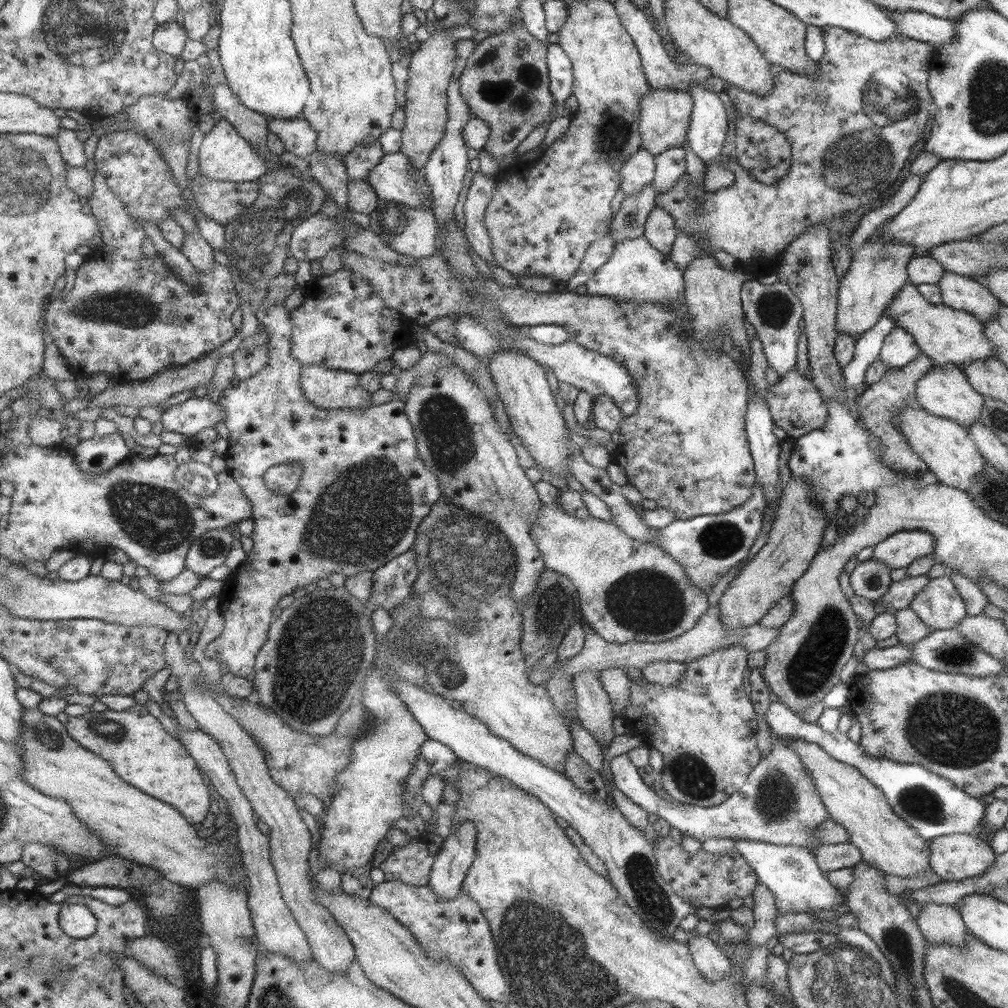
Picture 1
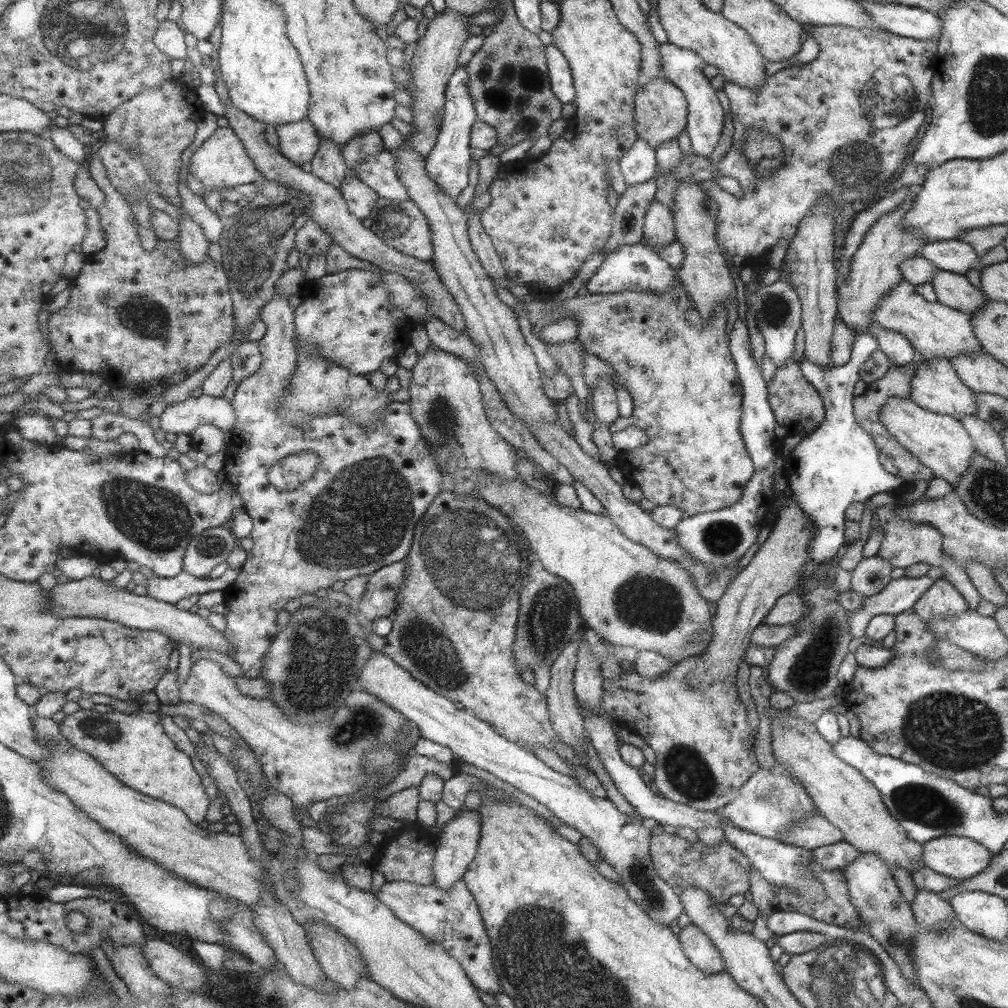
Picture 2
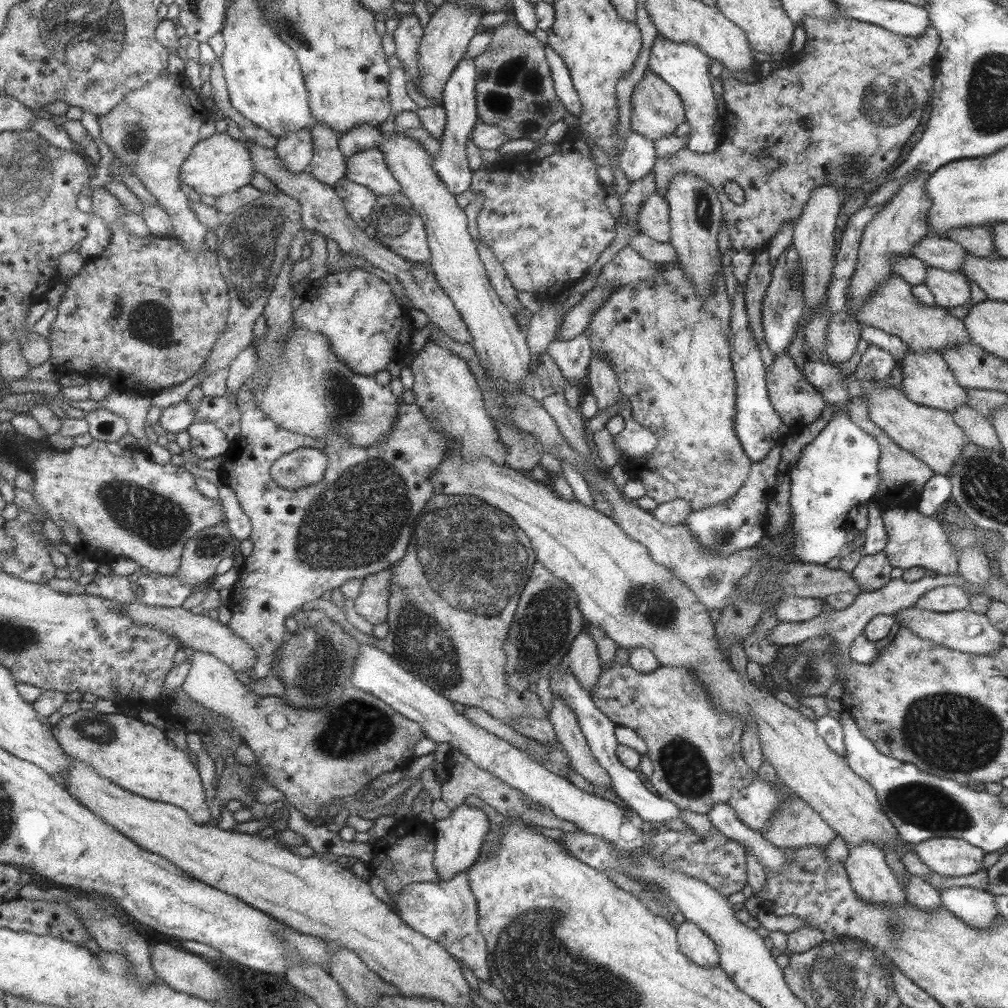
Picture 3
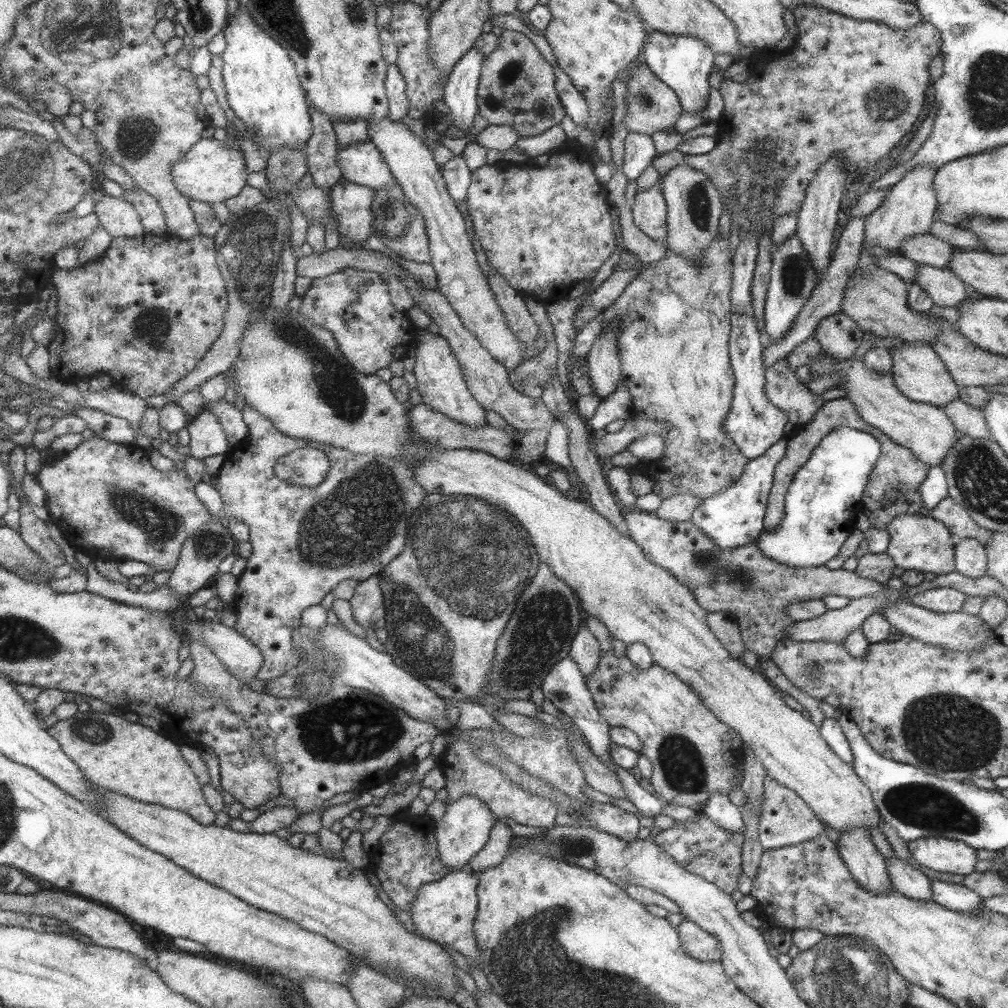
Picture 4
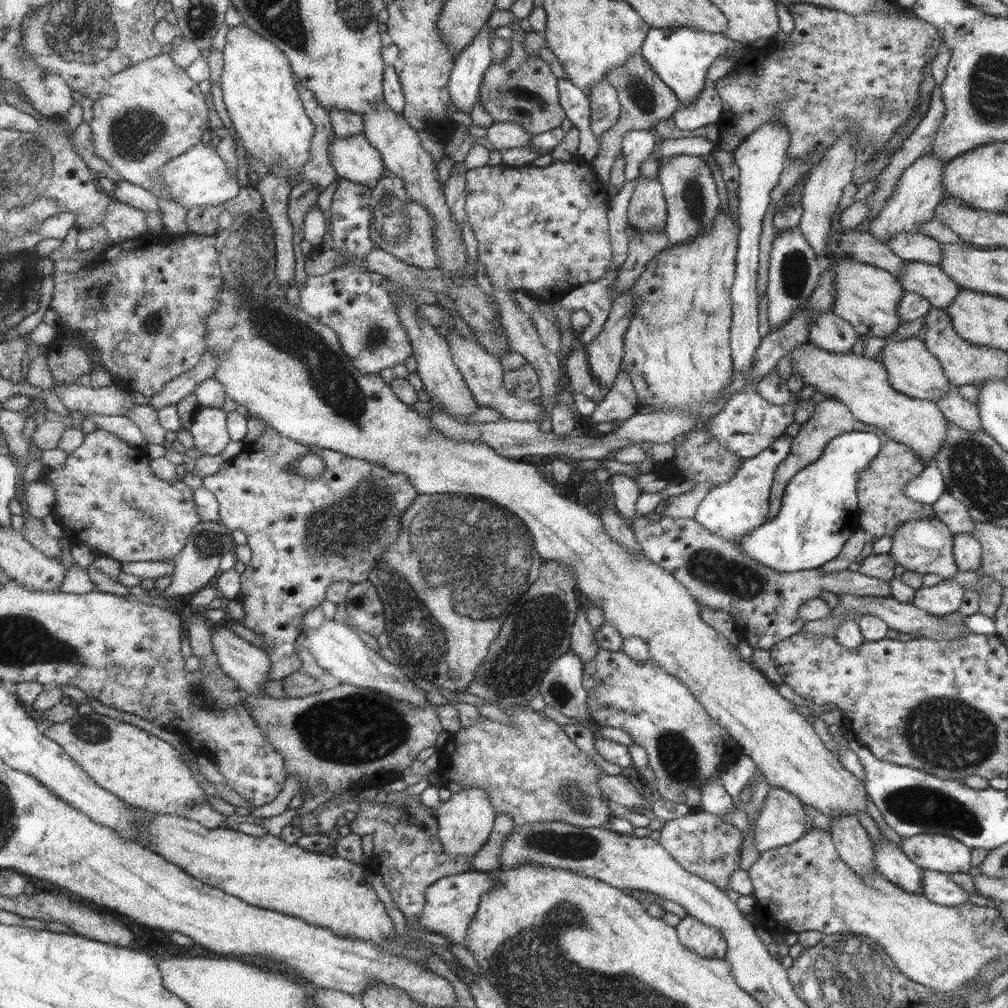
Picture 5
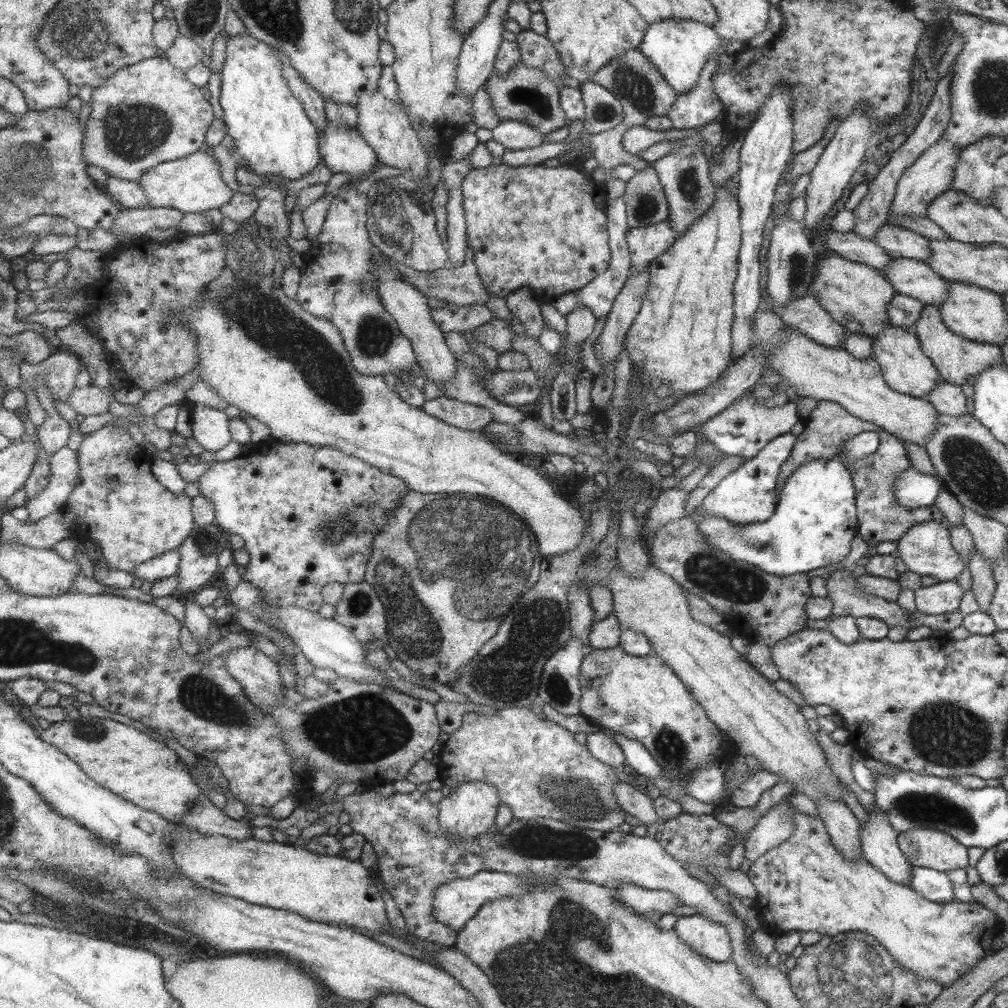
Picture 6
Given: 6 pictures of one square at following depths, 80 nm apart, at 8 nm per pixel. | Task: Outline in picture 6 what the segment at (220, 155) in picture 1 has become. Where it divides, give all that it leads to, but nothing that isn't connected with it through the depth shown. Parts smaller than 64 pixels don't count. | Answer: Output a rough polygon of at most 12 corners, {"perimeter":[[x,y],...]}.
{"perimeter":[[197,151],[138,183],[148,206],[184,215],[234,198],[219,163]]}

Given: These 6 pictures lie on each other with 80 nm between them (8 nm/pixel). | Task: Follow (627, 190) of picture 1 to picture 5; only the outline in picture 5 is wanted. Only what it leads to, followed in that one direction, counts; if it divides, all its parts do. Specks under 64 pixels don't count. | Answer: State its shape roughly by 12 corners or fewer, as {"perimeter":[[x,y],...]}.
{"perimeter":[[650,129],[622,136],[624,177],[634,180],[656,143]]}

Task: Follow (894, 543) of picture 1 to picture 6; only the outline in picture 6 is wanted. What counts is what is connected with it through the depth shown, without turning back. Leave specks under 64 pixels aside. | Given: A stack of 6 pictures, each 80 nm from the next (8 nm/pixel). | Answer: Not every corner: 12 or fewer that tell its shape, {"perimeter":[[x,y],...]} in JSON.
{"perimeter":[[944,523],[914,524],[897,539],[906,570],[956,581],[965,568]]}

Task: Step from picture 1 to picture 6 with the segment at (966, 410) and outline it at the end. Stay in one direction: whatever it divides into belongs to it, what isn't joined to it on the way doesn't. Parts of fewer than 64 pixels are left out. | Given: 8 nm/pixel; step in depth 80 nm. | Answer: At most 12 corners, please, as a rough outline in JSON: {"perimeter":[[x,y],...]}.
{"perimeter":[[889,324],[870,358],[895,392],[921,399],[941,381],[918,337]]}

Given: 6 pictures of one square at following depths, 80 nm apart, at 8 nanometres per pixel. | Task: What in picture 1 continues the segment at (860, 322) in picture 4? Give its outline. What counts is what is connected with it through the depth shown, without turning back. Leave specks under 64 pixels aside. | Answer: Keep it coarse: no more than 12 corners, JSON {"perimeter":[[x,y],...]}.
{"perimeter":[[907,282],[883,315],[933,366],[996,357],[973,315]]}

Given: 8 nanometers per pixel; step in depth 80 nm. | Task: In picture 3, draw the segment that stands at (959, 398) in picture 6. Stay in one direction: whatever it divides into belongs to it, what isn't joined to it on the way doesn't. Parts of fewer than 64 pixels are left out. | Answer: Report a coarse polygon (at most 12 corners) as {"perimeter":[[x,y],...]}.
{"perimeter":[[967,405],[950,416],[968,443],[985,450],[1001,445],[987,418]]}

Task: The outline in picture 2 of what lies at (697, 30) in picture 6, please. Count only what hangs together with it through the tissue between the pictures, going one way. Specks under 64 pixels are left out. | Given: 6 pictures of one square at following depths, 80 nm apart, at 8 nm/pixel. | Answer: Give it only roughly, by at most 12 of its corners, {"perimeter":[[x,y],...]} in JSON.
{"perimeter":[[658,46],[659,67],[688,105],[690,152],[715,148],[723,110],[698,53]]}

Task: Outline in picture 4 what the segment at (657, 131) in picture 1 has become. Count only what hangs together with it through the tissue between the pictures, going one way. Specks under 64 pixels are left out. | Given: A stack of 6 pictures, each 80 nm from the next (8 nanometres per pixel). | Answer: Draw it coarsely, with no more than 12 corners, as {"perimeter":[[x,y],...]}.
{"perimeter":[[641,62],[625,80],[622,123],[651,136],[677,122],[676,93]]}

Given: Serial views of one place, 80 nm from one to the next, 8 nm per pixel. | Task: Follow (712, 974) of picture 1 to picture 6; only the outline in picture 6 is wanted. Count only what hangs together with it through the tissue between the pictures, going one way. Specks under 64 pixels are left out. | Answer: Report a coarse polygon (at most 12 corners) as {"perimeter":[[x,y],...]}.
{"perimeter":[[697,913],[673,930],[703,958],[733,955],[727,928]]}

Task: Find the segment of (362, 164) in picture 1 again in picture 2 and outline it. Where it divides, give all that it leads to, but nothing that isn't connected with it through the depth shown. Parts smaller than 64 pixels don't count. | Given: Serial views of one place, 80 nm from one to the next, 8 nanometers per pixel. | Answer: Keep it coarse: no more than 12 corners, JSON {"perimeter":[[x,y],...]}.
{"perimeter":[[377,131],[347,140],[340,148],[348,174],[366,156],[385,150]]}

